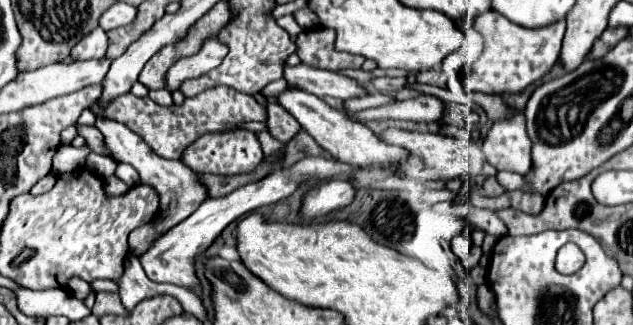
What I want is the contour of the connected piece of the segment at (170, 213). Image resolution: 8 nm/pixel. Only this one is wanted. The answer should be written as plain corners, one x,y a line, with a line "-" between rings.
97,116
97,128
101,130
103,134
103,144
105,148
111,152
113,160
117,162
127,162
131,164
139,176
141,176
141,182
143,184
149,184
149,186
155,186
155,190
159,192
161,196
161,202
165,204
165,210
163,210
163,216
165,218
157,218
155,222
151,222
151,226
141,226
139,230
133,230
131,232
131,238
129,238
129,246
131,246
131,252
137,256
143,256
151,244
155,242
155,238
163,236
167,230
171,230
173,226
177,226
179,222
183,222
189,214
193,214
193,210
197,206
201,206
207,198
209,198
209,190
207,186
203,186
201,180
201,174
199,172
193,172
191,168
183,166
179,160
167,160
167,158
161,158
157,156
139,136
135,136
125,124
121,122
115,122
107,116

